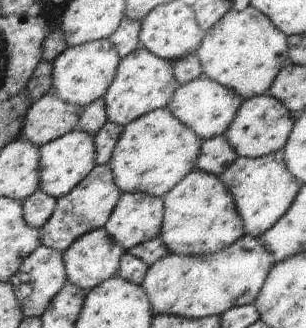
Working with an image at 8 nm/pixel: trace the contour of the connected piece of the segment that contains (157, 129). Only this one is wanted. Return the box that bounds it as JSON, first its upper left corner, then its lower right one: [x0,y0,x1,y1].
[110,108,204,197]

